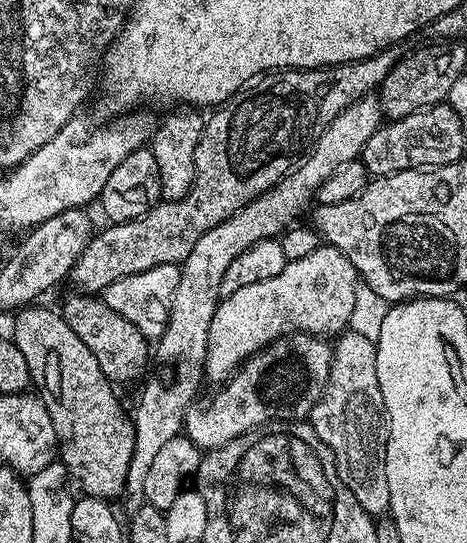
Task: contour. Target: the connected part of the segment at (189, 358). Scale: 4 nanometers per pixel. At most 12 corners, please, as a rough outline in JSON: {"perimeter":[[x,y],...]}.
{"perimeter":[[351,104],[266,194],[199,236],[155,346],[169,382],[141,394],[126,511],[203,383],[223,272],[285,234],[323,180],[382,129]]}

